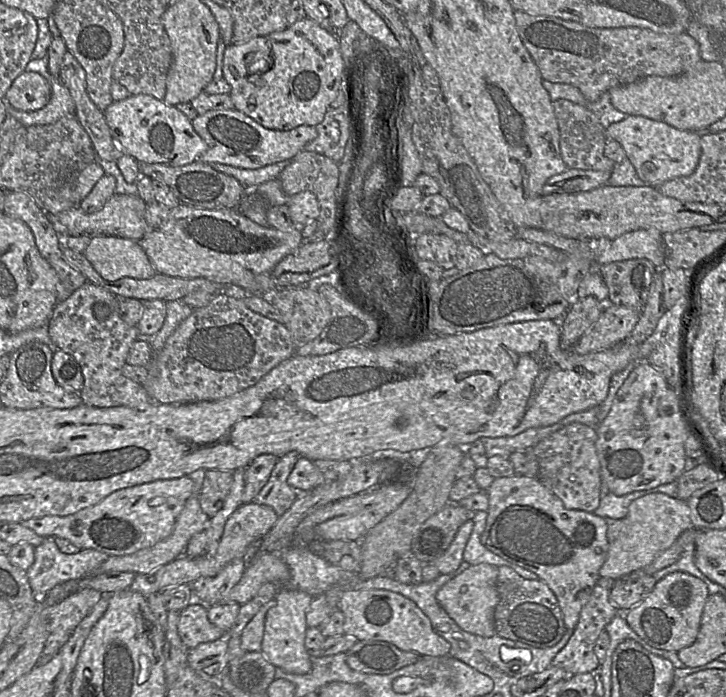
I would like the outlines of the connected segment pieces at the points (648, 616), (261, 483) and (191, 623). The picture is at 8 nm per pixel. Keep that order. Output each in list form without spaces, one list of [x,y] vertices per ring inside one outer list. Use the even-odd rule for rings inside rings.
[[[672,572],[657,581],[652,592],[623,615],[643,645],[678,652],[696,641],[709,595],[707,585],[699,578],[685,572]]]
[[[273,454],[257,456],[245,469],[242,503],[254,502],[255,497],[265,486],[278,460]]]
[[[191,604],[179,612],[178,634],[189,649],[200,643],[218,640],[228,632],[209,621],[208,607],[202,604]]]

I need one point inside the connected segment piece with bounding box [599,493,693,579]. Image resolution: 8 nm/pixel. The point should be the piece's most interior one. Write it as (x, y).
(654, 522)

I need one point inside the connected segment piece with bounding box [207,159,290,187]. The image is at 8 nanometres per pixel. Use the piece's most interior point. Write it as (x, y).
(247, 177)

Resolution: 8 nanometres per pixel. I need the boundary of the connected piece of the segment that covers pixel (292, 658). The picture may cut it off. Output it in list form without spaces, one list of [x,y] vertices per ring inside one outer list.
[[[283,587],[274,596],[275,605],[268,610],[265,617],[260,652],[275,667],[291,674],[307,674],[312,668],[311,656],[305,647],[305,636],[308,628],[306,614],[312,598],[313,596],[303,591]]]

